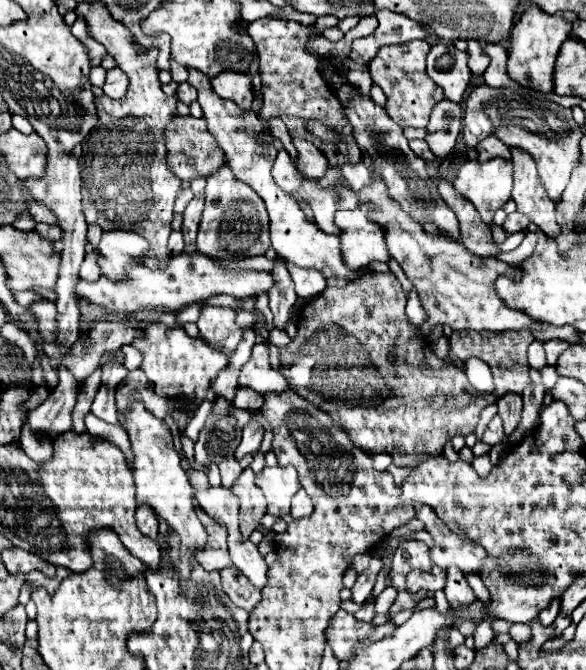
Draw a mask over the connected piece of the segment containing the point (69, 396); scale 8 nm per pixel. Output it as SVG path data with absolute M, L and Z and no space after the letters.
M59 366L58 376L59 384L57 384L55 392L53 392L39 408L31 410L31 416L23 422L23 428L21 428L21 438L19 438L21 448L23 448L23 452L25 452L31 460L35 460L35 462L39 462L39 464L51 460L51 454L53 454L51 440L53 440L59 432L71 430L71 410L73 410L73 406L75 406L75 402L77 402L79 388L81 388L81 384L75 380L75 376L71 374L69 368Z

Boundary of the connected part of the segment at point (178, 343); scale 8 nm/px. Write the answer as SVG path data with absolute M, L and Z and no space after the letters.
M153 322L141 330L141 336L133 340L133 346L143 354L141 368L145 370L147 378L153 382L155 392L161 396L187 396L201 400L213 400L215 394L211 392L211 380L219 374L221 368L227 364L227 354L211 348L201 338L191 338L183 328L169 328L161 322Z

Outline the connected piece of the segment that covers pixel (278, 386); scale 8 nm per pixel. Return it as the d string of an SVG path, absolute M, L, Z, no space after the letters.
M267 342L255 344L253 354L239 376L239 384L247 386L255 392L261 392L261 394L283 392L285 388L289 388L285 376L279 370L275 370L269 362L269 344Z

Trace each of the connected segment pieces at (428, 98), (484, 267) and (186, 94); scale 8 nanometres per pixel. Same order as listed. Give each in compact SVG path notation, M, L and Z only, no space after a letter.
M421 40L383 46L377 56L369 62L369 74L373 84L377 84L387 96L386 112L401 128L425 128L429 122L431 108L435 106L435 102L443 100L443 90L425 72L425 56L429 48L431 46Z
M373 176L373 184L361 188L359 196L361 202L375 204L375 210L371 212L369 218L385 228L389 254L401 264L403 272L407 274L407 278L411 280L413 288L419 294L419 300L427 314L425 322L419 324L419 334L417 334L419 340L427 342L429 330L435 324L449 324L455 331L473 328L473 330L491 330L491 332L523 330L535 324L543 324L541 320L531 320L531 316L519 312L517 308L507 308L507 304L503 304L503 300L499 300L495 292L495 280L499 276L507 276L509 280L519 280L519 276L523 276L521 268L505 264L497 258L475 256L463 244L453 242L449 238L425 234L421 224L415 222L409 214L405 214L399 208L399 204L389 198L387 186L379 176Z
M181 82L179 88L177 88L177 98L179 98L183 104L189 106L193 100L197 100L197 92L195 92L195 88L191 88L191 84Z

